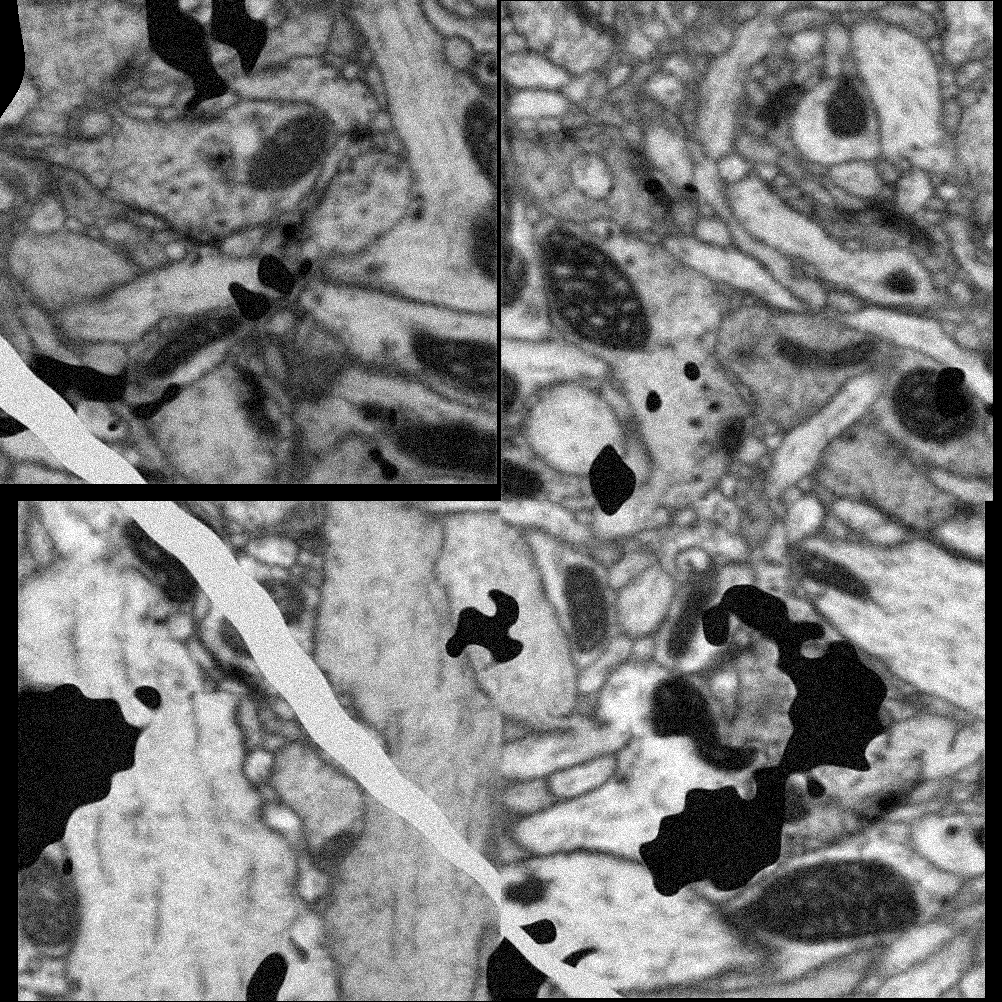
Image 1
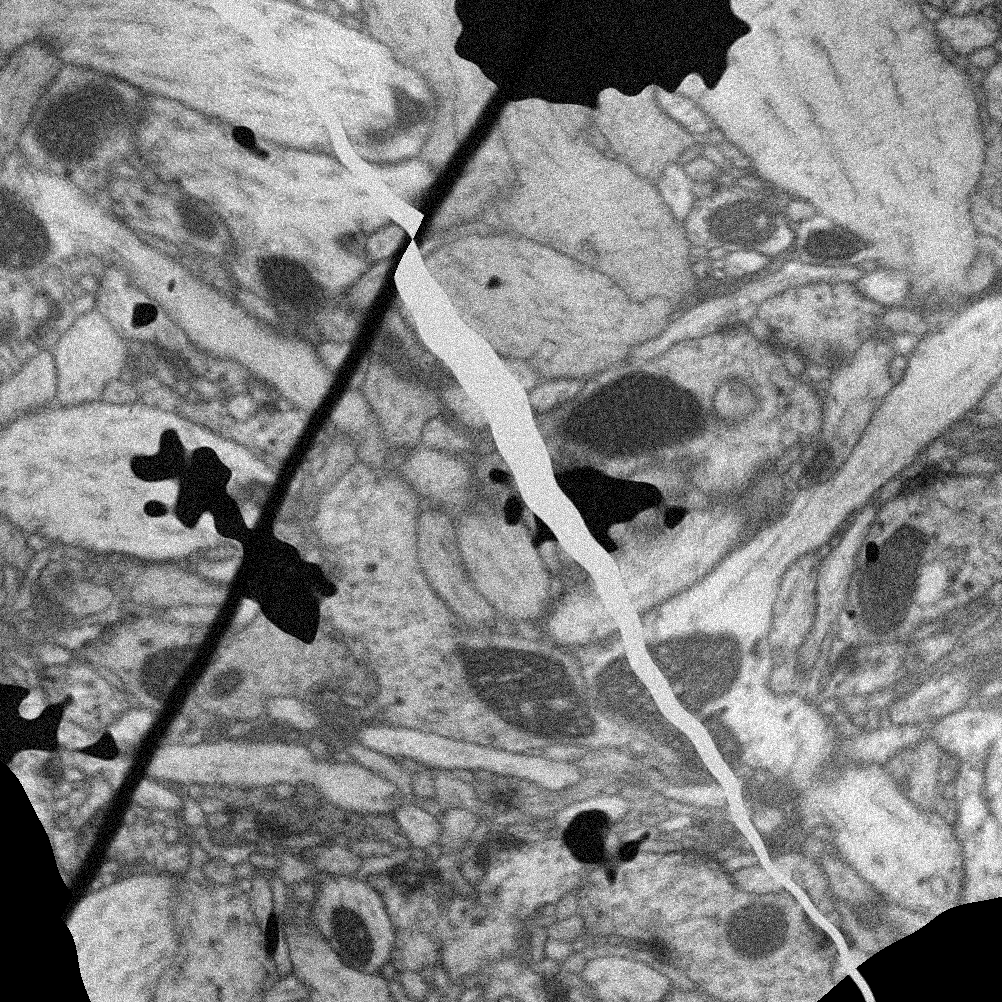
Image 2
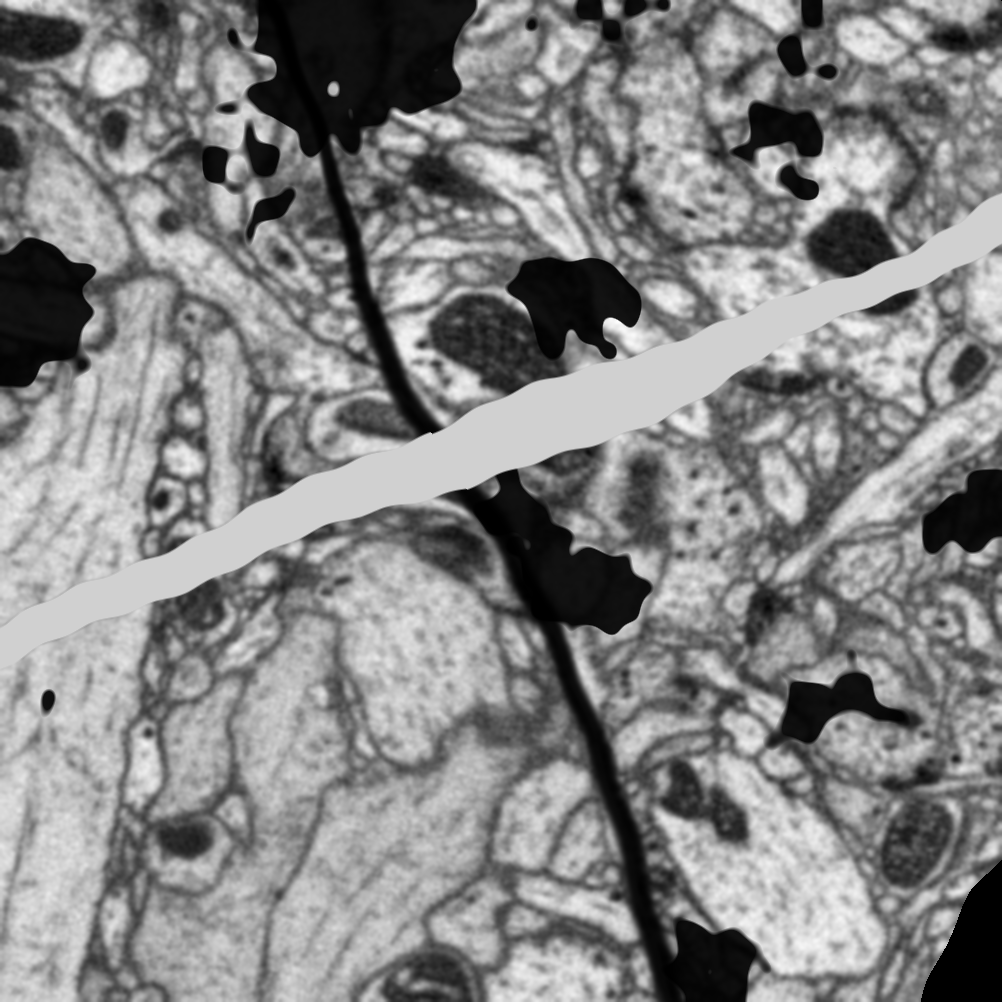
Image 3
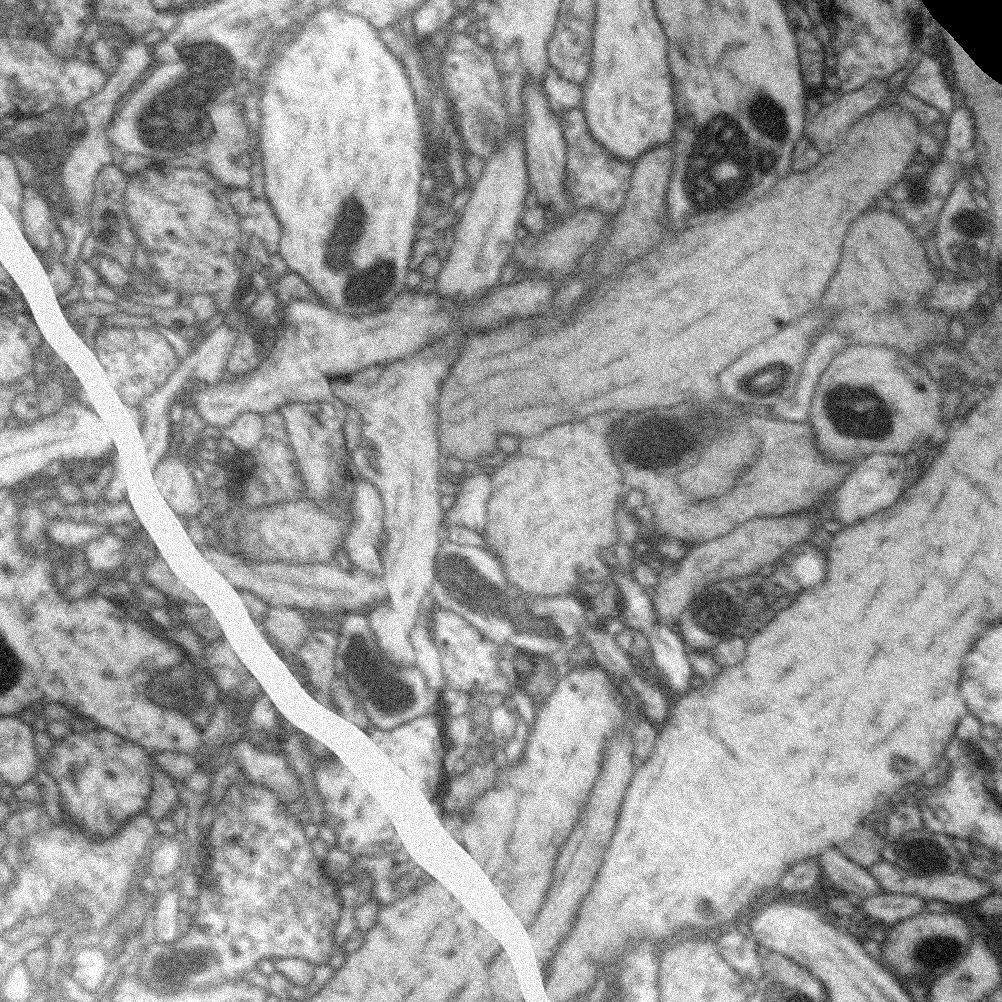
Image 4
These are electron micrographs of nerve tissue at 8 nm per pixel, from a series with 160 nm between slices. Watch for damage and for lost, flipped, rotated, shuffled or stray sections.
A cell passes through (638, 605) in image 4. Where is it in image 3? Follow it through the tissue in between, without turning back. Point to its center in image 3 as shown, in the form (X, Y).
(181, 461)

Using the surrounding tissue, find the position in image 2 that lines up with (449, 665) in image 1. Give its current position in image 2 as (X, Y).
(560, 224)

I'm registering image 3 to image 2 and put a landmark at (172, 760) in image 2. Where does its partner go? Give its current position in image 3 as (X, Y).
(953, 606)

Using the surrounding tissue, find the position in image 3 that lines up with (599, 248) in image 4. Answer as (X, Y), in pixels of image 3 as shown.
(528, 885)

